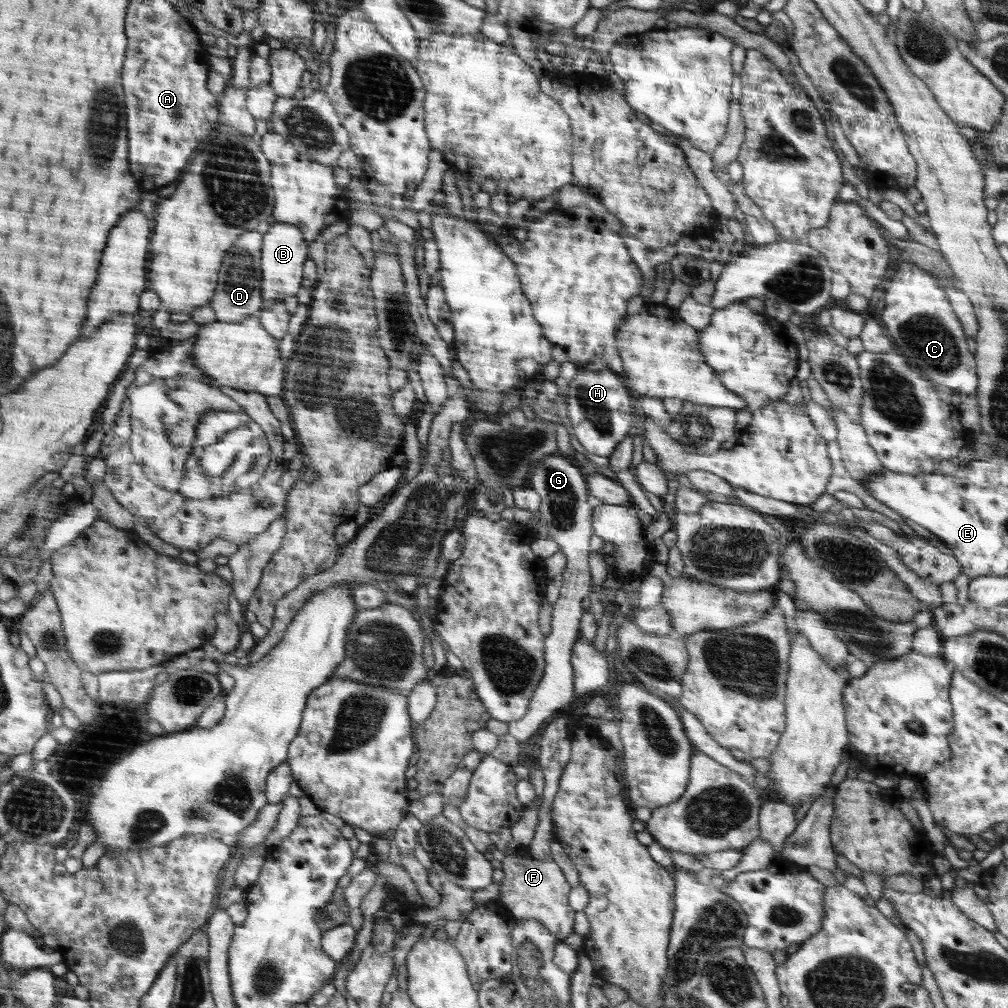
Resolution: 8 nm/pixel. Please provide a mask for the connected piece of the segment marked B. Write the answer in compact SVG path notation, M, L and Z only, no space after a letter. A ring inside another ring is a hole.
M275 222L264 235L263 242L263 304L274 305L288 296L294 296L301 288L306 250L303 231L299 226Z

